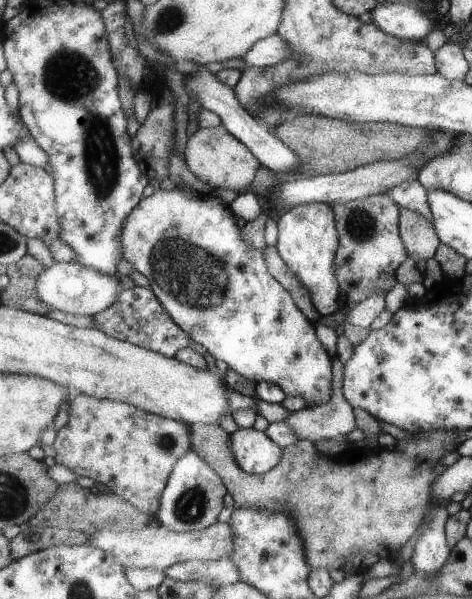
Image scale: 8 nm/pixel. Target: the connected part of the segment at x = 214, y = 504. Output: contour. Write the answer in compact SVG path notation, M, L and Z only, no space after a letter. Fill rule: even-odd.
M195 448L189 449L169 477L163 491L162 505L156 514L161 525L175 532L200 531L209 528L219 520L223 510L223 498L228 490L223 479L211 468L211 465L200 456Z

